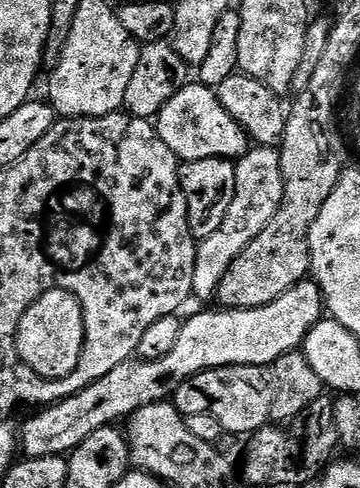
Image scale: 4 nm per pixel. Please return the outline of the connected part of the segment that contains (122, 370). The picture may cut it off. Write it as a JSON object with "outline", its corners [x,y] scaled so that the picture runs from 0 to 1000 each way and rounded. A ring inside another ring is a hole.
{"outline":[[[869,576],[825,580],[800,600],[731,629],[603,635],[561,637],[528,656],[519,652],[478,723],[456,723],[442,736],[375,732],[344,748],[322,748],[311,764],[278,773],[231,801],[86,848],[94,852],[56,875],[58,930],[75,941],[192,934],[267,879],[325,869],[325,859],[358,861],[400,830],[464,824],[511,781],[558,760],[656,748],[747,754],[789,723],[831,717],[861,676],[900,652],[894,594]]]}

